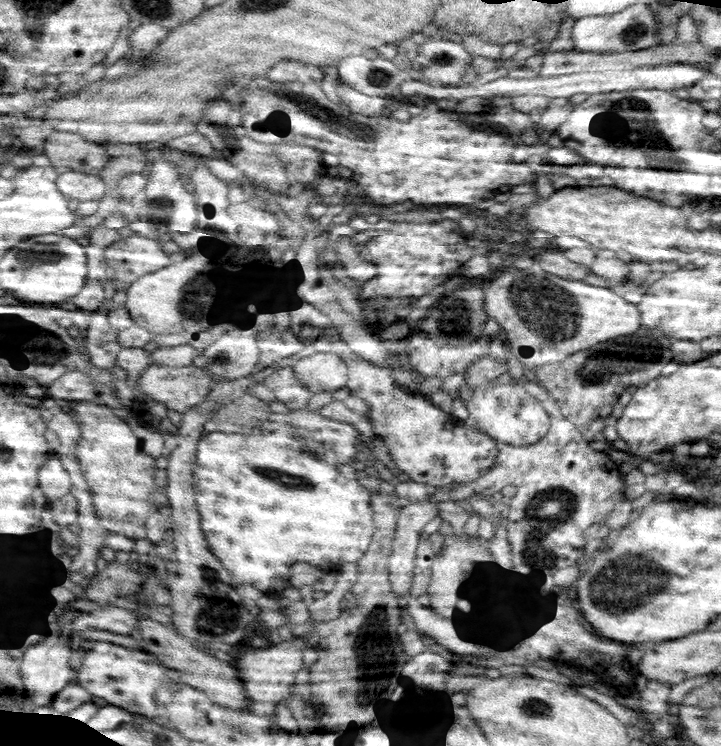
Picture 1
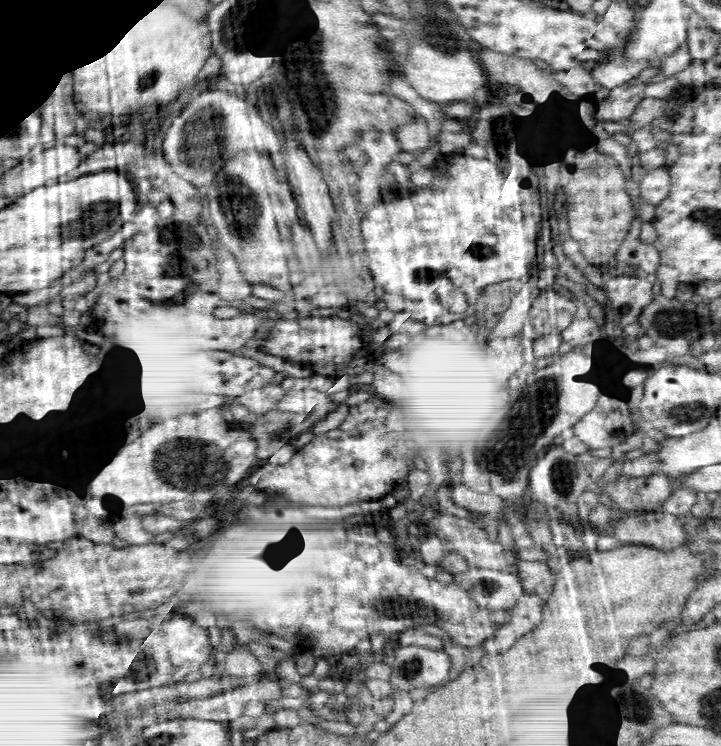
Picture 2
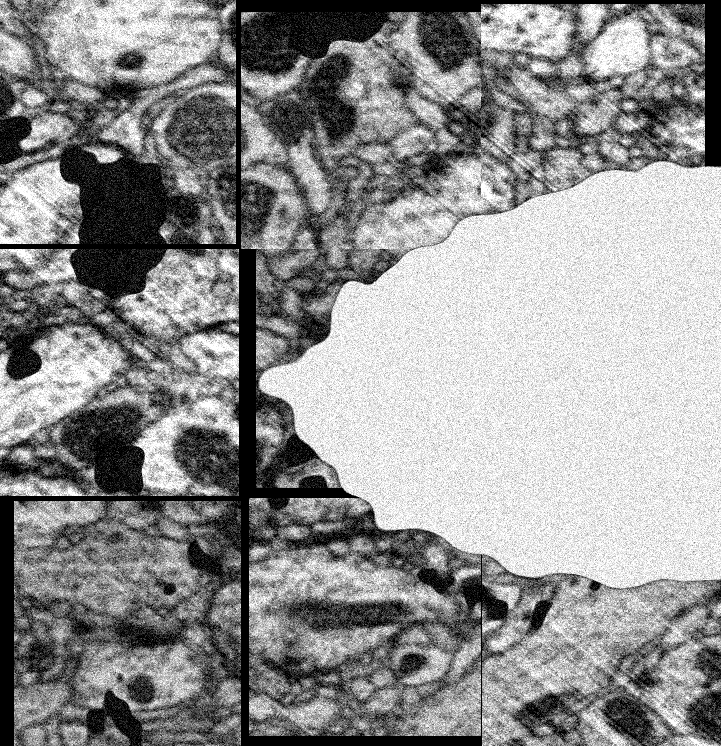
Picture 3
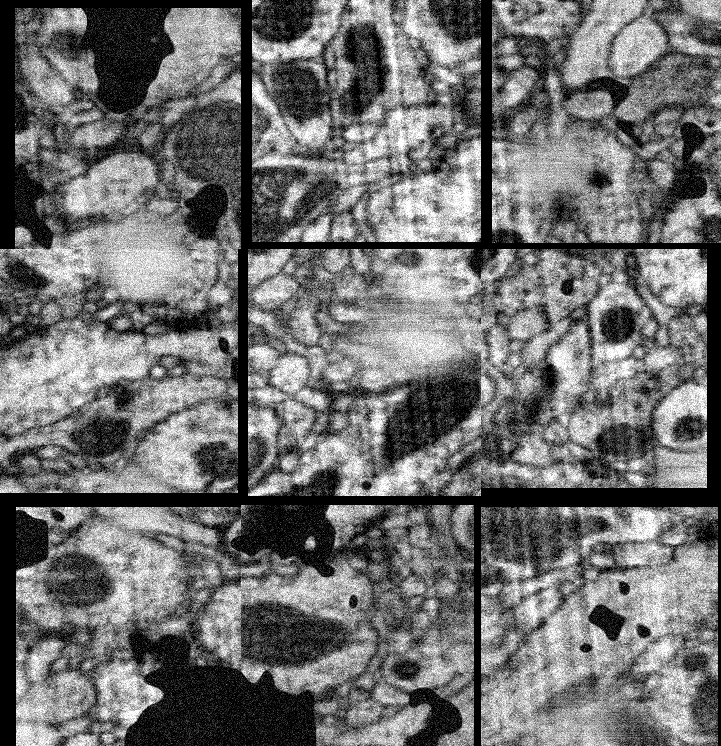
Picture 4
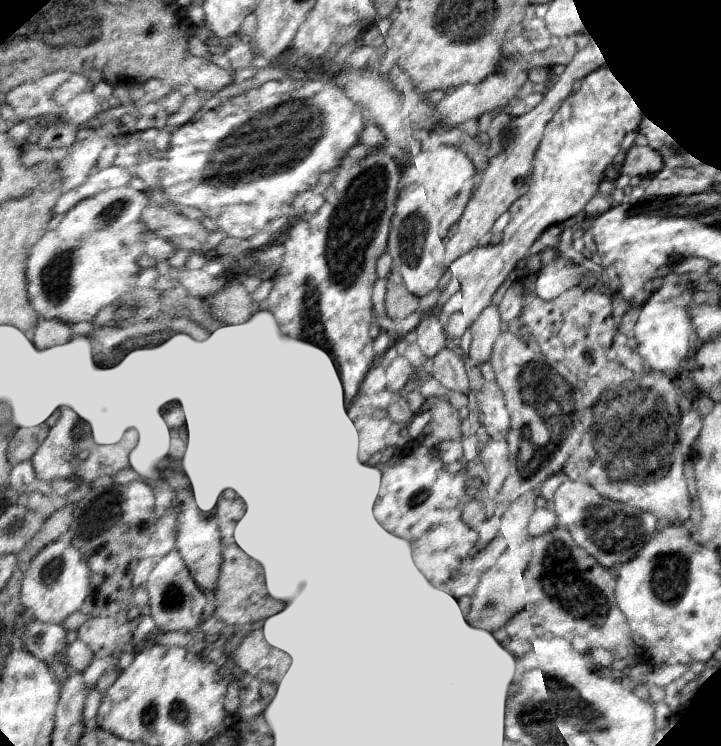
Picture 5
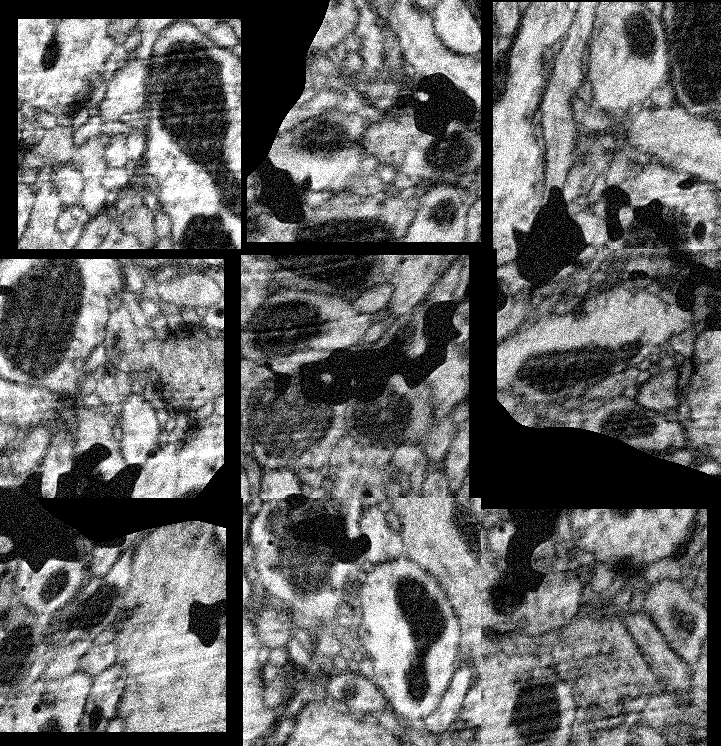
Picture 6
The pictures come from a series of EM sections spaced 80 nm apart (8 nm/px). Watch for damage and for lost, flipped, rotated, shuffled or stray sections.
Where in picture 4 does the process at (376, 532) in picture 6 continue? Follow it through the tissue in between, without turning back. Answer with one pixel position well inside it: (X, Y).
(532, 610)

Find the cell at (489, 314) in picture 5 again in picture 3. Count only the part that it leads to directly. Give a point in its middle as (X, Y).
(291, 266)

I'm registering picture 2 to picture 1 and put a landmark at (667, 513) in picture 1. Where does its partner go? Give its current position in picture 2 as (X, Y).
(34, 285)

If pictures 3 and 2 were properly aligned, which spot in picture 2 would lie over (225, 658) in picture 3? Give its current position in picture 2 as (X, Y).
(226, 631)

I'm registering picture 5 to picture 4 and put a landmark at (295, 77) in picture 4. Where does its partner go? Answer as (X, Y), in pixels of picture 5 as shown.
(617, 533)

